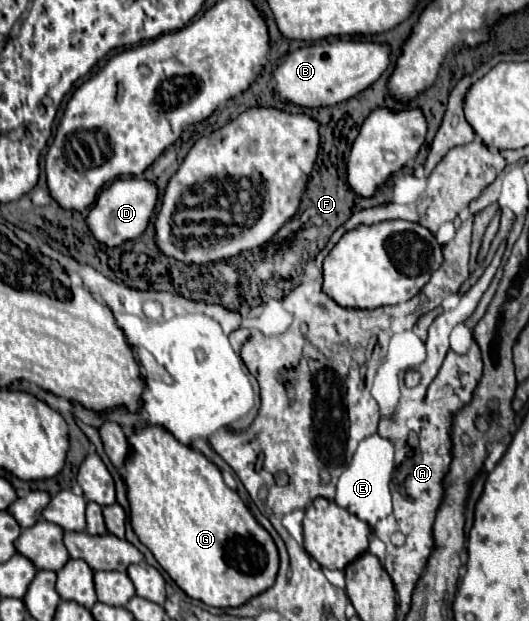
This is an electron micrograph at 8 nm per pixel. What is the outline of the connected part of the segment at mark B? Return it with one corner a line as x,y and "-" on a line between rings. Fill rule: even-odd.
335,40
289,52
273,70
273,94
303,108
339,104
371,86
389,64
389,48
373,42

